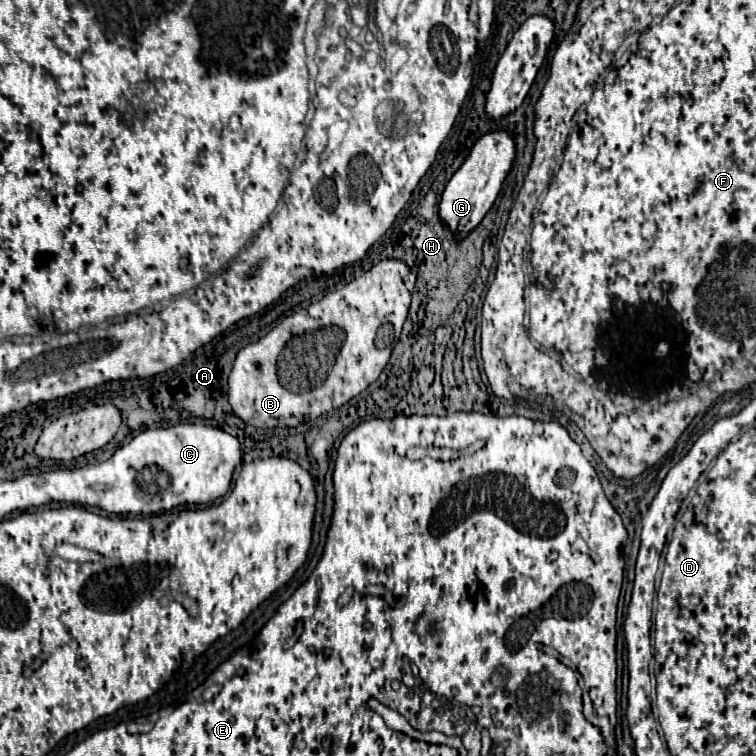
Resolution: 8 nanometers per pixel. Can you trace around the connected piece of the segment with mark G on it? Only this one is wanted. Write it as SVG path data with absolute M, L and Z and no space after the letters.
M491 130L475 140L467 158L447 182L439 206L441 220L449 226L451 232L455 232L457 238L467 236L489 212L489 208L493 206L495 198L501 192L507 174L513 168L513 160L515 160L515 138L507 130Z

